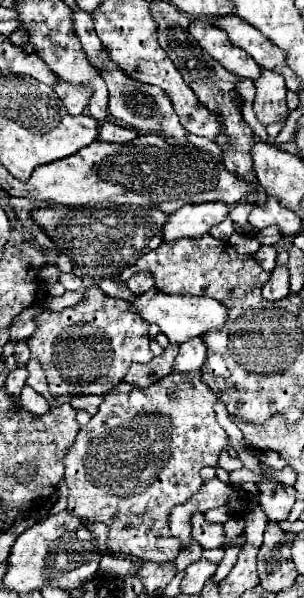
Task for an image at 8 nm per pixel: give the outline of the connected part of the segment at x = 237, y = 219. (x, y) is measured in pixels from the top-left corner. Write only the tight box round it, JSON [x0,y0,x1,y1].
[230,202,252,230]

